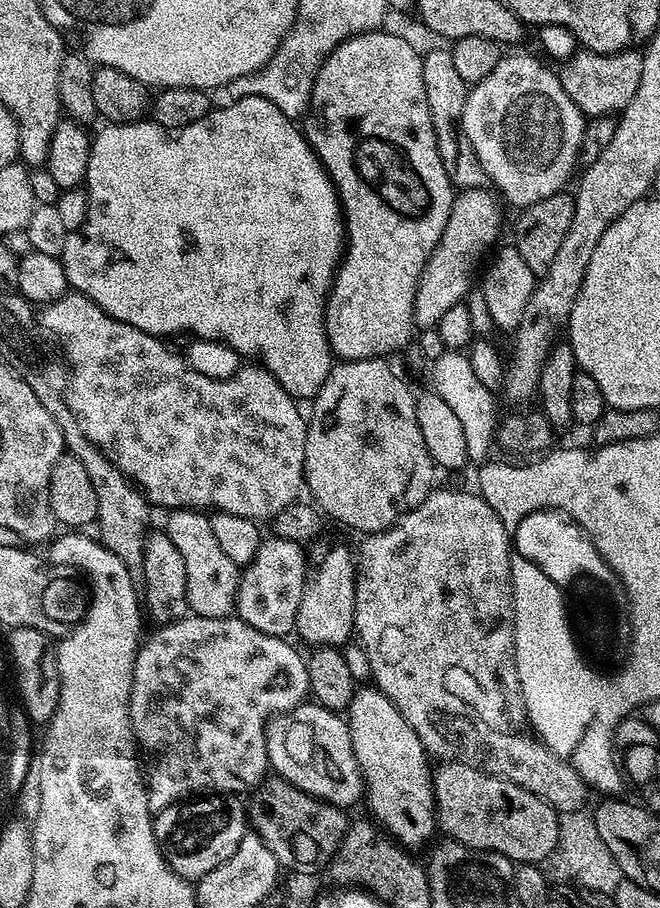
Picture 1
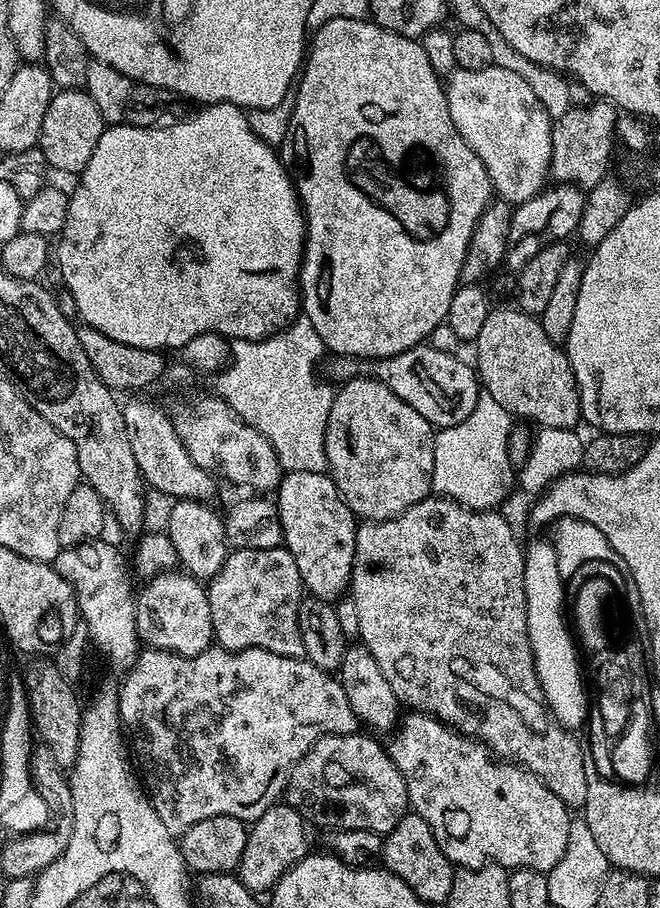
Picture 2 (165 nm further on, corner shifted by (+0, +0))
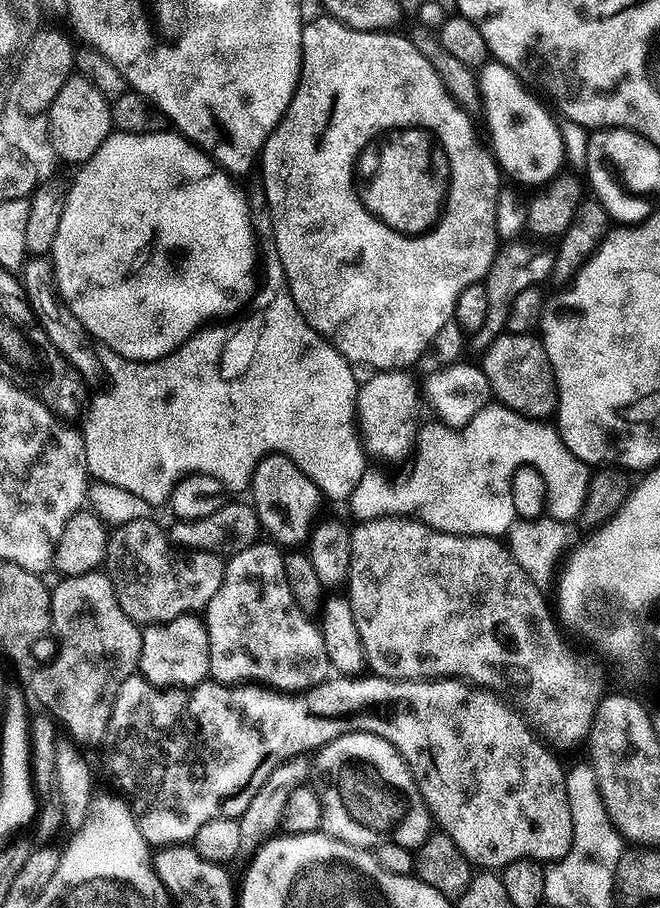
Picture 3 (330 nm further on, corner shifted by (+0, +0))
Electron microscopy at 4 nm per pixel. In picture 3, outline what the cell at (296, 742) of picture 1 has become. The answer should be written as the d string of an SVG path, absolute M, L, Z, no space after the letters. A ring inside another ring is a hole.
M346 732L315 753L310 772L314 780L316 776L314 784L320 794L320 827L333 840L341 840L355 848L369 850L382 843L397 843L398 846L415 850L433 831L432 814L425 806L418 786L412 781L406 762L398 754L398 750L394 750L394 746L386 742L386 738L378 738L369 732Z

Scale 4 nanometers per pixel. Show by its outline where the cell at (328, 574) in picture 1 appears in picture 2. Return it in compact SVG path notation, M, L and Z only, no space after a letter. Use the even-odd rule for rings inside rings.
M284 472L274 499L282 522L283 547L298 565L300 583L307 595L336 602L349 591L356 549L357 517L336 489L328 472Z

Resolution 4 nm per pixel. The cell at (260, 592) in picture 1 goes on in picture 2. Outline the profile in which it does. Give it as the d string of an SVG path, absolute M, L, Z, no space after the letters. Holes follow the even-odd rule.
M283 546L270 550L237 548L229 551L222 570L218 570L218 574L212 577L207 585L207 591L210 615L213 619L212 634L219 647L231 652L261 648L283 656L303 657L304 647L298 630L298 606L302 599L302 585L298 565L294 563L294 558L288 553L287 548Z

